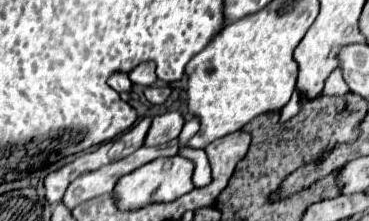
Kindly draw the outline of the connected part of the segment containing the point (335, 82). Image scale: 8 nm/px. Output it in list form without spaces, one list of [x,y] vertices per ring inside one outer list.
[[[338,67],[327,78],[322,93],[327,96],[342,96],[349,91],[349,87],[343,79],[341,69]]]

